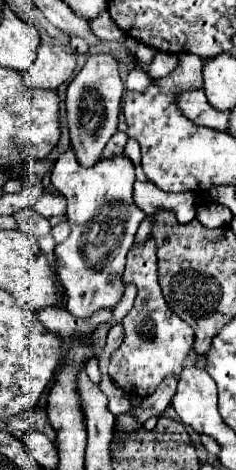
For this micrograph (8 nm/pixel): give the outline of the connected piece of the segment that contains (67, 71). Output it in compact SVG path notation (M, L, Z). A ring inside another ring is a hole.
M41 43L37 59L25 77L31 87L57 89L75 73L75 69L77 69L75 53L57 43Z

